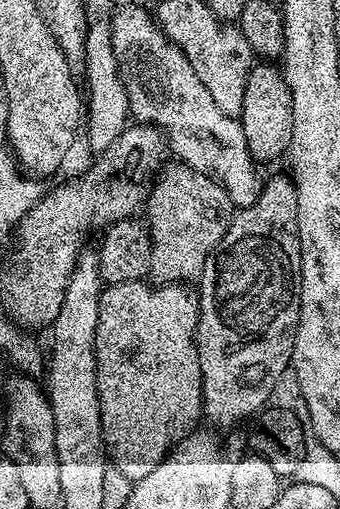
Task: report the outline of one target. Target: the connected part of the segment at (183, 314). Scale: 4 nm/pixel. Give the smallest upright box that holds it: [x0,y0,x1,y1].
[95,280,203,482]

